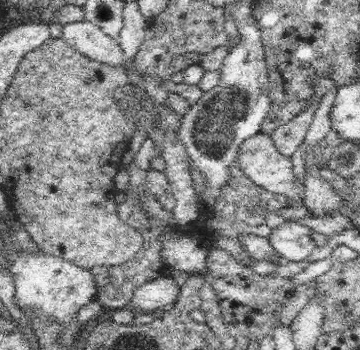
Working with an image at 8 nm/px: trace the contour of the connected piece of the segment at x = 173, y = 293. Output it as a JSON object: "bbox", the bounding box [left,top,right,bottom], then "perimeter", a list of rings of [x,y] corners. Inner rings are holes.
{"bbox":[130,273,181,313],"perimeter":[[[171,273],[163,274],[154,280],[144,282],[140,288],[136,288],[132,294],[130,305],[145,313],[164,309],[164,306],[175,303],[181,296],[181,284],[179,284]]]}

